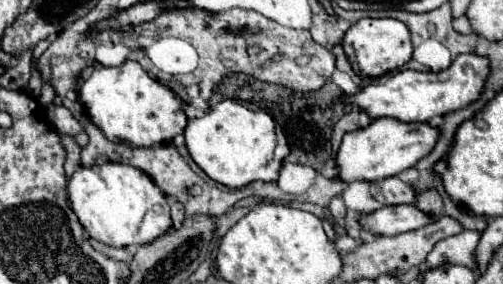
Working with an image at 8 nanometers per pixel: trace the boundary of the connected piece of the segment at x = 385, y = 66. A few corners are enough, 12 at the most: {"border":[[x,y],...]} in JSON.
{"border":[[397,19],[351,25],[359,71],[375,79],[413,55]]}

